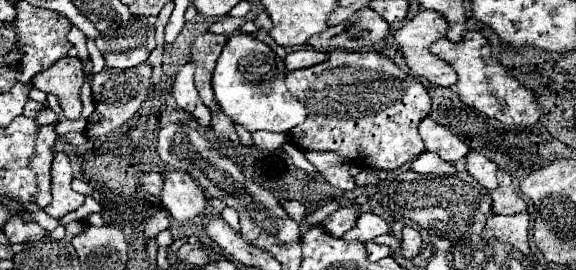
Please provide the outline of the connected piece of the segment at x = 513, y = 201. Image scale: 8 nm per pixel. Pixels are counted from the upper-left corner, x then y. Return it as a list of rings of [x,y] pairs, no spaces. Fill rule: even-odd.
[[[499,169],[497,171],[497,179],[499,179],[499,187],[489,191],[489,197],[493,201],[493,213],[501,213],[501,215],[513,215],[513,213],[521,213],[527,209],[525,201],[517,197],[515,189],[513,189],[513,179],[507,171]]]

